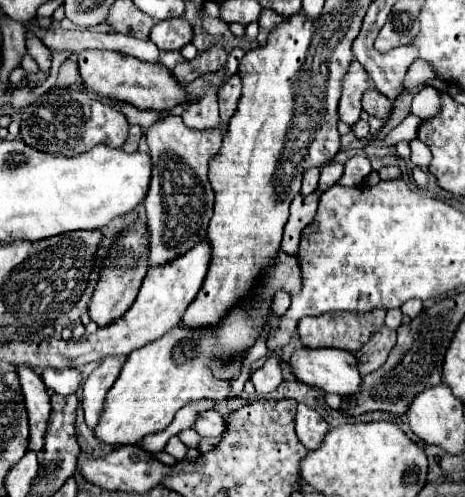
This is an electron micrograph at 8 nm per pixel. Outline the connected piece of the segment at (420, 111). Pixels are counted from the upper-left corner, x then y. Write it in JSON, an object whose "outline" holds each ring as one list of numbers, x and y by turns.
{"outline":[[423,87,421,93,417,93,413,97,411,113,421,119,429,119,429,117,437,115,439,109,441,109,441,93,435,87]]}

